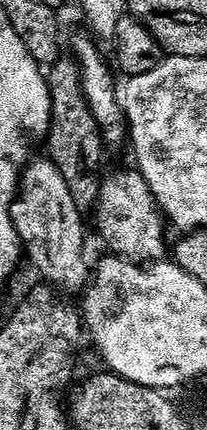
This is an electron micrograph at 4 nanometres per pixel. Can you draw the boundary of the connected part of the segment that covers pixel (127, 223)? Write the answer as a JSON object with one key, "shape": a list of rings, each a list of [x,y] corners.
{"shape":[[[115,169],[107,178],[99,182],[98,201],[93,206],[95,225],[101,236],[107,240],[112,254],[126,257],[136,263],[158,261],[168,252],[169,241],[163,238],[165,218],[155,203],[154,195],[149,191],[145,179],[138,169]]]}

